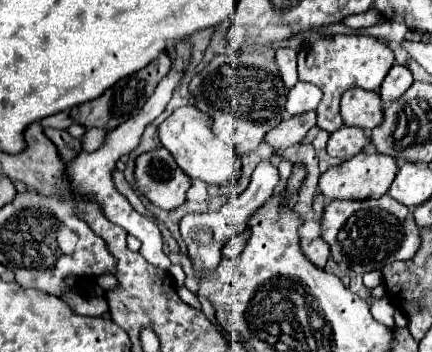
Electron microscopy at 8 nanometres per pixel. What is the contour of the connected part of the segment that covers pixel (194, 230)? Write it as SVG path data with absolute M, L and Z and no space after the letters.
M262 160L250 180L250 186L232 202L228 200L218 212L202 212L202 214L186 214L180 220L180 234L188 246L188 256L192 260L192 266L198 274L198 280L202 278L202 270L214 270L218 262L222 260L222 246L236 234L244 232L248 220L270 200L270 196L276 192L276 186L280 184L280 172L270 160Z

